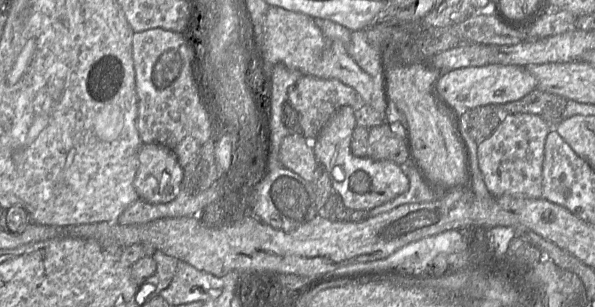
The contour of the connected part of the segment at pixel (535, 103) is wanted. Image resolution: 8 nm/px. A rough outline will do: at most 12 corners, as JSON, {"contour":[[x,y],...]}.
{"contour":[[538,88],[498,105],[507,114],[540,116],[552,127],[564,119],[567,99]]}

